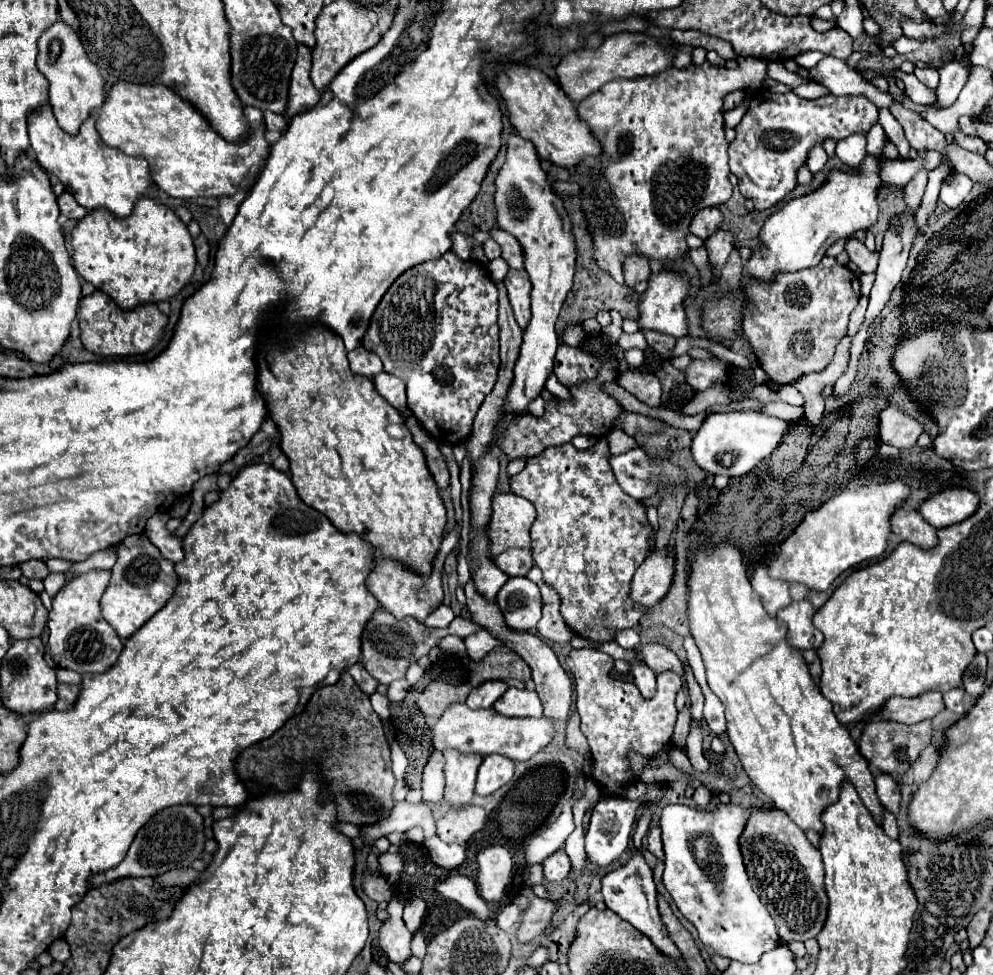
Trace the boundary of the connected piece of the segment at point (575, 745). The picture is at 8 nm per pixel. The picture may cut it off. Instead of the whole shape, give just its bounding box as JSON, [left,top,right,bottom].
[565,712,589,758]

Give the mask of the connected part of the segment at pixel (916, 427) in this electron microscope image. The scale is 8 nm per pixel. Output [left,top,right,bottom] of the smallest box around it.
[879,406,923,448]

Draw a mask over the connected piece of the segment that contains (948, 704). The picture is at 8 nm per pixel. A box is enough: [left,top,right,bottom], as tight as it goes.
[943,688,965,714]

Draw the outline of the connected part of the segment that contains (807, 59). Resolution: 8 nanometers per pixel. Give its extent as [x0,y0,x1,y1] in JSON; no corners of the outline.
[795,52,823,68]

